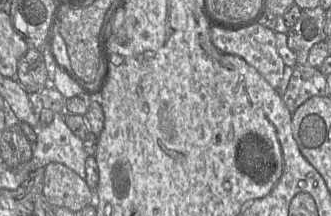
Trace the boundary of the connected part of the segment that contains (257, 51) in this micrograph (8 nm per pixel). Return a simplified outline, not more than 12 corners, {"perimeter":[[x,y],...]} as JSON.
{"perimeter":[[210,28],[219,51],[242,58],[278,89],[286,65],[274,30]]}

